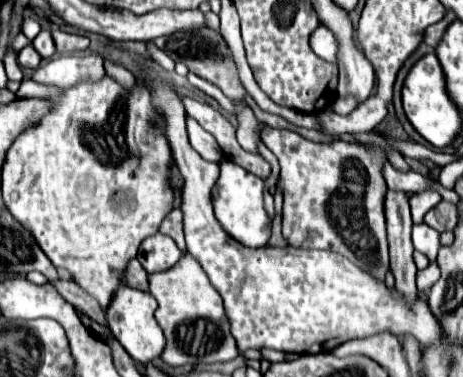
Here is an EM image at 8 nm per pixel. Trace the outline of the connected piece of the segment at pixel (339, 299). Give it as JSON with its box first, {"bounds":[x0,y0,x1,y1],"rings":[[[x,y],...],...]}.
{"bounds":[143,69,437,353],"rings":[[[143,69],[145,83],[149,83],[149,89],[153,91],[153,99],[157,99],[157,107],[161,107],[161,113],[167,121],[167,133],[169,143],[173,147],[173,157],[177,167],[181,169],[185,177],[183,185],[183,225],[185,225],[185,237],[187,237],[187,253],[193,255],[203,271],[207,273],[211,285],[221,293],[227,317],[231,321],[231,333],[237,341],[239,353],[245,353],[247,349],[277,349],[285,353],[321,353],[331,351],[337,345],[359,339],[359,337],[371,337],[377,333],[393,333],[397,337],[401,335],[413,335],[421,345],[425,343],[437,343],[437,321],[433,319],[427,303],[423,297],[417,297],[415,301],[407,301],[403,293],[399,293],[395,287],[387,287],[385,281],[375,279],[367,271],[359,269],[355,263],[345,259],[343,255],[335,251],[307,251],[307,249],[295,249],[291,245],[287,247],[245,247],[233,237],[225,233],[221,223],[213,215],[213,201],[211,191],[213,185],[219,179],[219,165],[209,163],[199,157],[199,153],[189,145],[187,129],[185,129],[185,109],[179,99],[179,95],[167,87],[151,69]]]}

